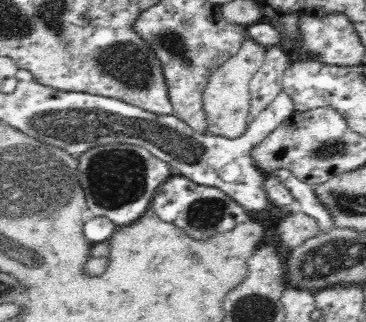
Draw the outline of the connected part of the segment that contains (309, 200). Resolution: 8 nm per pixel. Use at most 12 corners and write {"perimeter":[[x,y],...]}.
{"perimeter":[[285,168],[274,170],[319,229],[334,227],[331,212],[316,197],[314,185]]}

